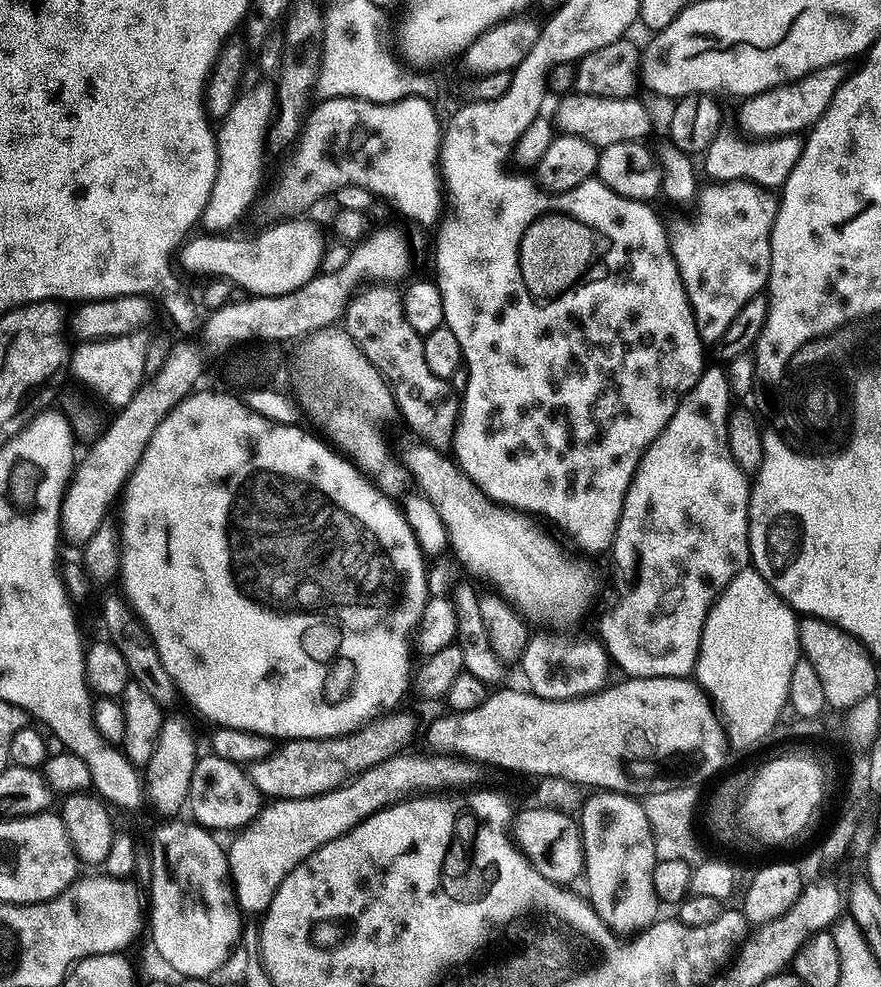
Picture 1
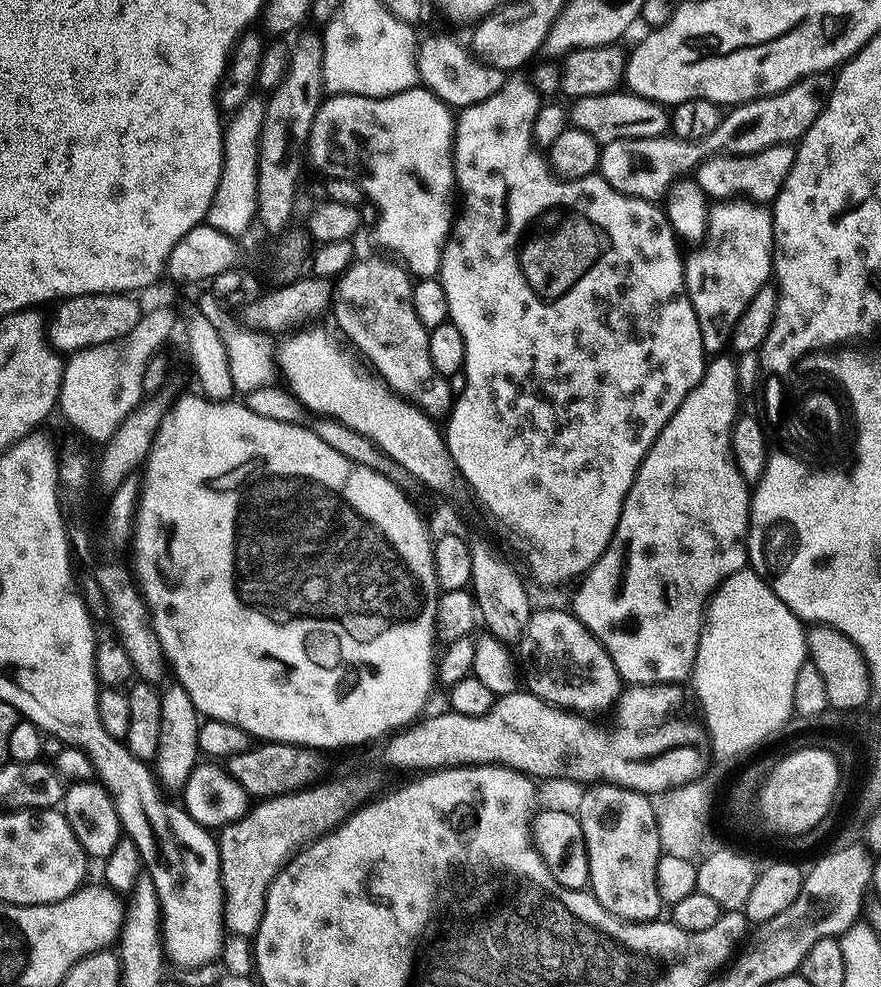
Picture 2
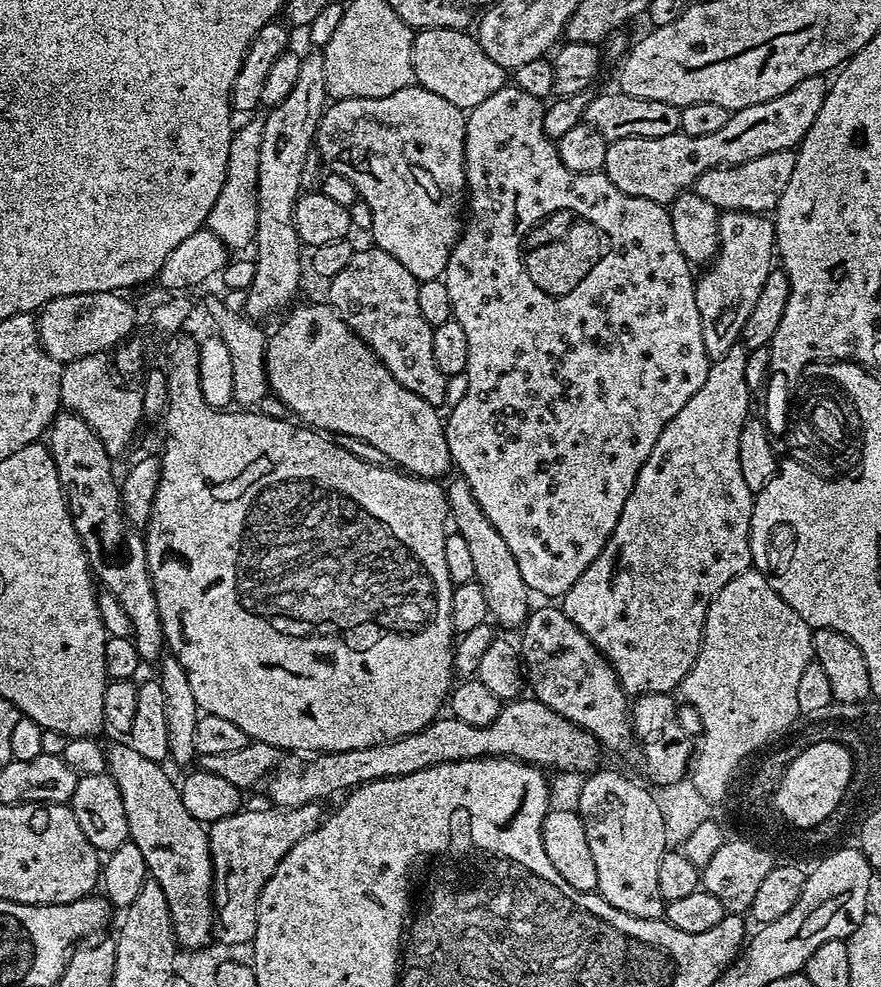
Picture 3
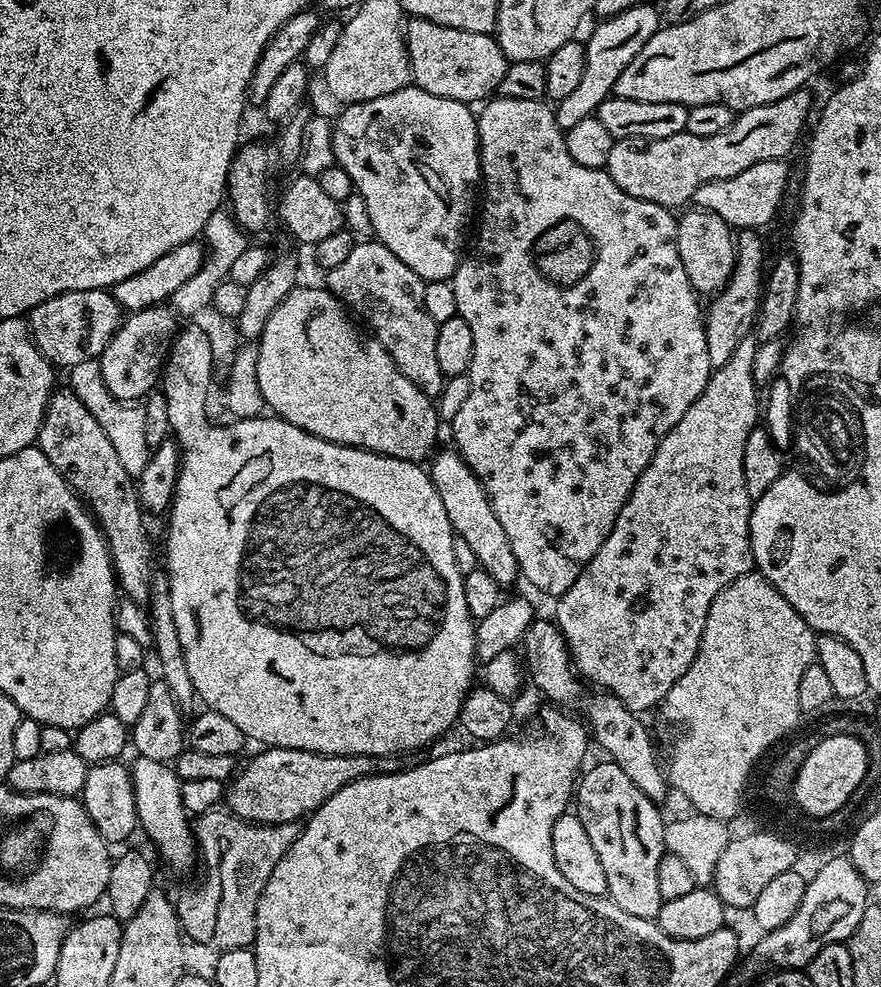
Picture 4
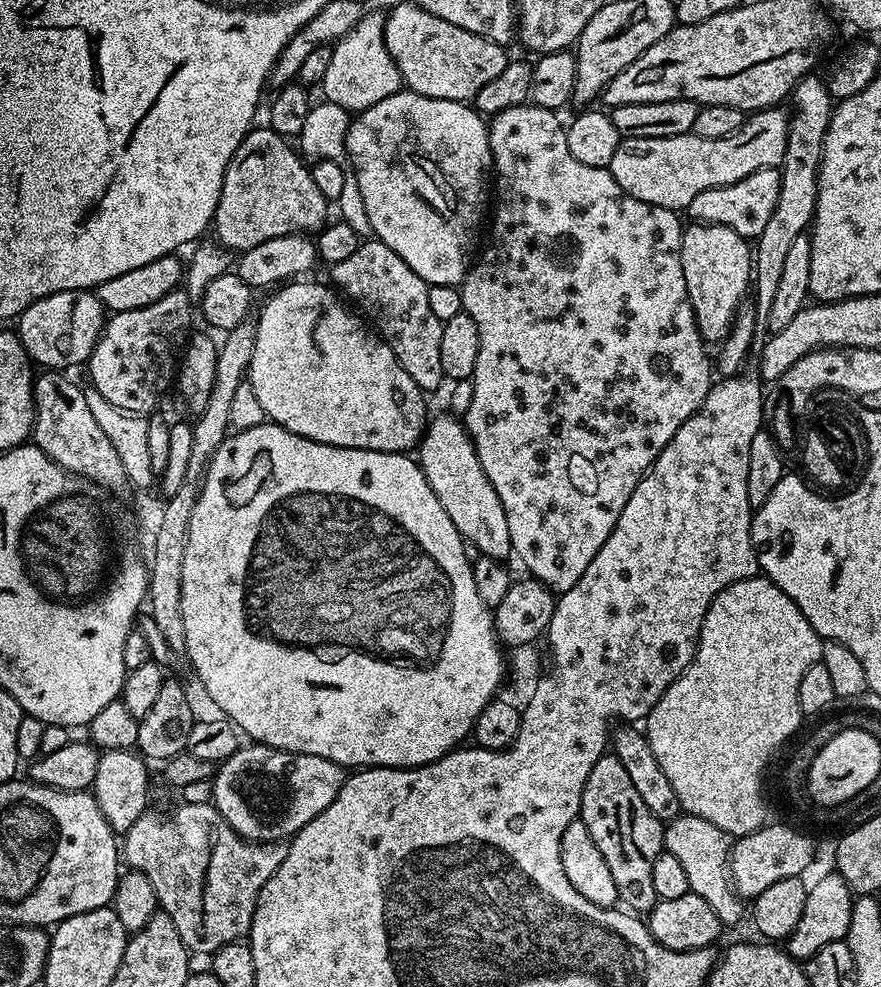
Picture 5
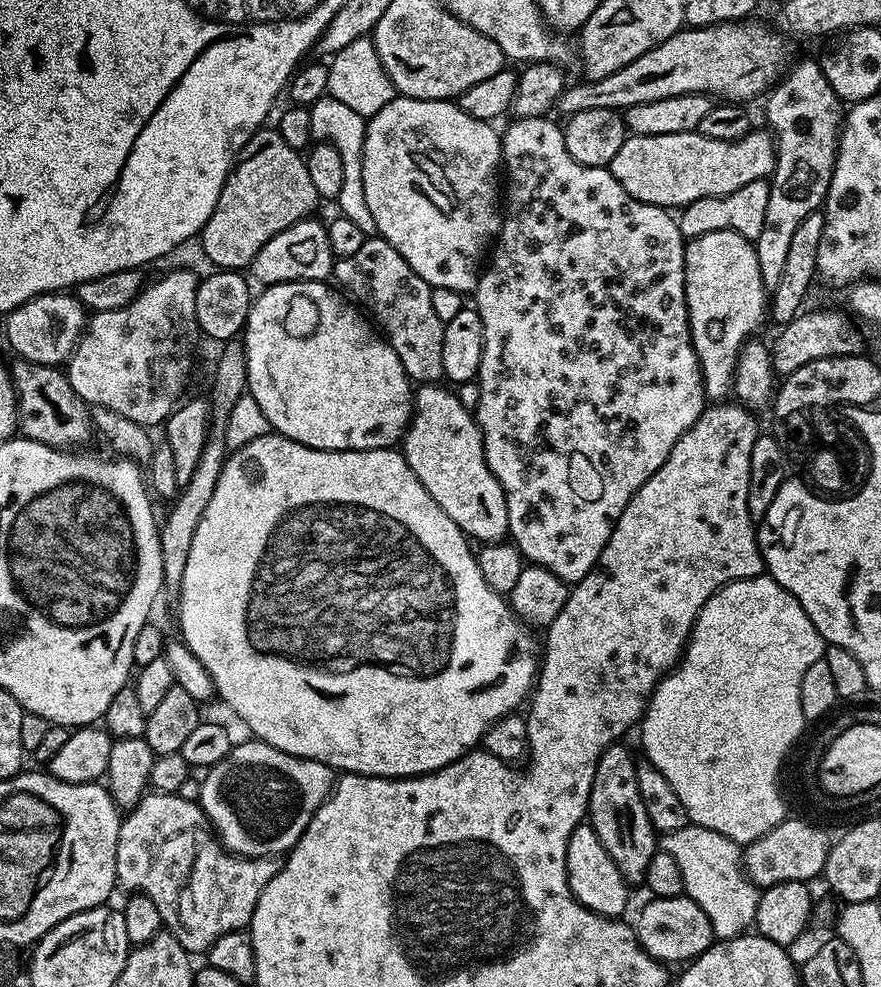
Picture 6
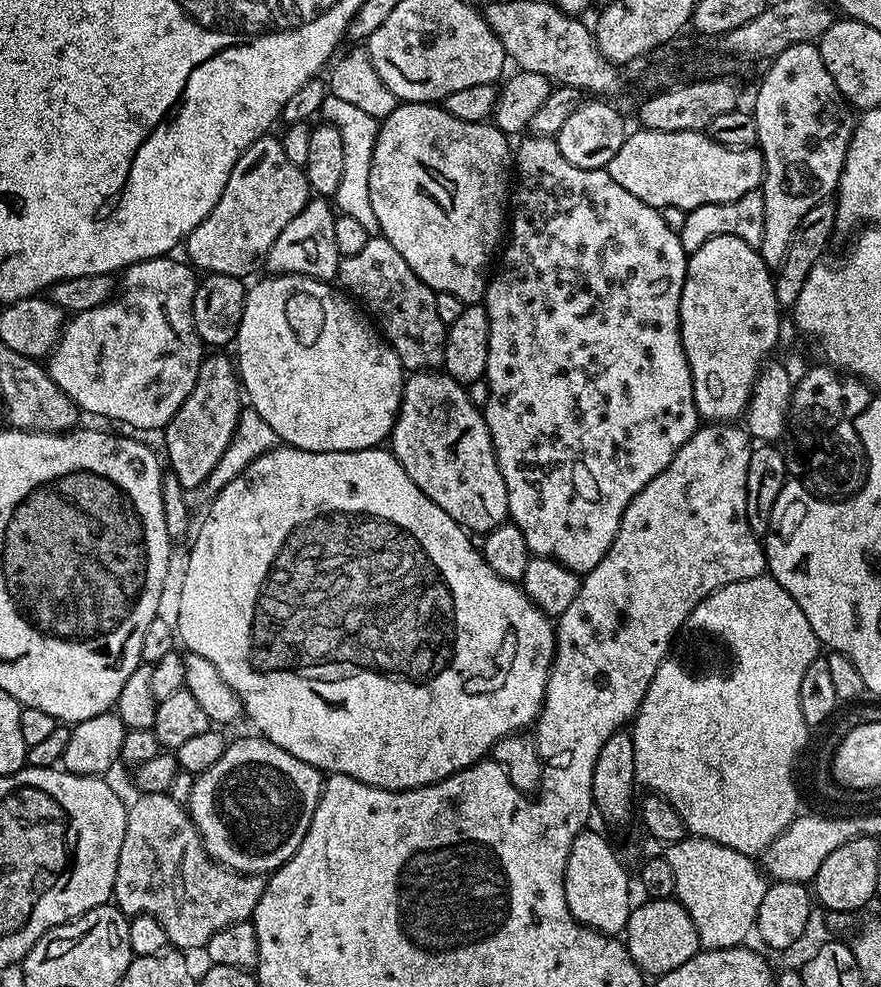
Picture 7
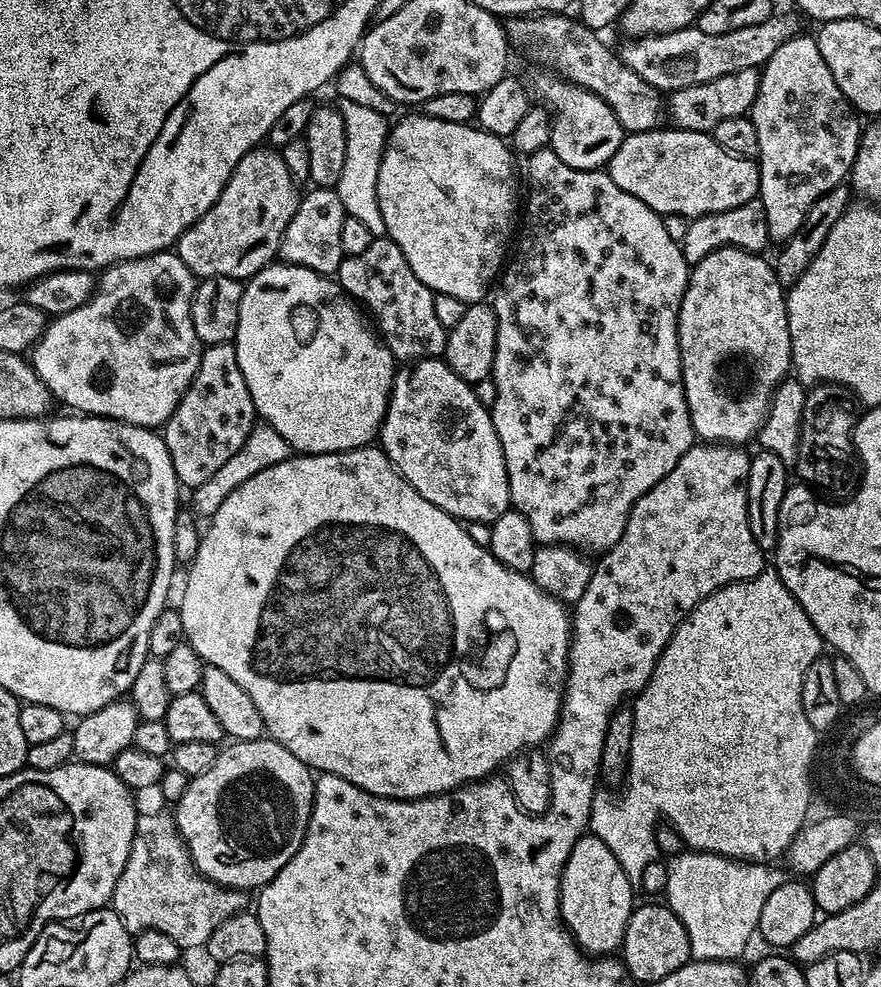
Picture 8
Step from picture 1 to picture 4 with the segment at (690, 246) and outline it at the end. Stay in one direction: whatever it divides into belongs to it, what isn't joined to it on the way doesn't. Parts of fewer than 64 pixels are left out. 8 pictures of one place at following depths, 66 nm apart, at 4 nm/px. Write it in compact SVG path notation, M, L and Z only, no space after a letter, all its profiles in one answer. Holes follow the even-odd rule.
M744 230L735 237L736 265L732 277L726 286L711 297L704 316L706 330L706 350L710 354L713 368L726 366L730 356L742 342L744 336L753 331L756 322L756 311L760 308L760 293L766 277L766 260L764 264L764 244L760 241L761 233L756 230Z

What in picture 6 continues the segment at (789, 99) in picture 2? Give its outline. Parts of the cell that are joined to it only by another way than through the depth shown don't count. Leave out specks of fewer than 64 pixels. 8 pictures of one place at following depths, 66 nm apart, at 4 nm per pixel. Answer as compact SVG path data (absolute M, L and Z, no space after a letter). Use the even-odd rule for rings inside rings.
M753 130L737 140L706 138L700 131L682 134L654 134L653 136L629 135L622 142L622 150L614 154L610 165L612 176L638 202L653 204L659 208L679 210L685 204L698 202L698 198L714 198L734 194L749 182L768 180L776 164L776 141L771 131Z

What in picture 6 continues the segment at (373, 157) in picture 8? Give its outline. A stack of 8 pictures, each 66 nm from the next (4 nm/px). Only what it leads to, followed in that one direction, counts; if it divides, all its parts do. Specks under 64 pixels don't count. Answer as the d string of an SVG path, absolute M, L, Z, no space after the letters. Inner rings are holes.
M327 94L318 102L314 102L308 108L308 112L310 114L312 140L330 143L334 146L334 150L338 150L338 154L342 154L344 177L340 194L336 199L339 213L361 228L366 238L375 237L378 234L378 230L374 223L374 218L371 217L370 208L366 203L362 185L362 142L364 141L365 116L350 110L350 106L345 106L343 102L338 102L338 98Z

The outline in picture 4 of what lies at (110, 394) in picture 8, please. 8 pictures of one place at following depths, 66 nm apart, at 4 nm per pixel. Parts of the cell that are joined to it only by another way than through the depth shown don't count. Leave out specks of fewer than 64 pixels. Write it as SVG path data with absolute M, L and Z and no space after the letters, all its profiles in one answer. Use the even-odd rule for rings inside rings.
M157 306L123 317L123 323L98 357L102 378L114 398L140 402L157 387L164 371L164 361L178 331L178 317L171 307Z

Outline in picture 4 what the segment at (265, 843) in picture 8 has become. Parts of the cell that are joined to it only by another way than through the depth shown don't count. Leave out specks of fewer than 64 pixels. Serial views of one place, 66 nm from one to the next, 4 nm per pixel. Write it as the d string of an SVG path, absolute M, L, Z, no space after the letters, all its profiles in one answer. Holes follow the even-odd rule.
M268 746L232 776L226 804L233 816L253 824L291 824L321 808L342 786L358 778L401 771L398 761L396 756L323 756L320 752Z

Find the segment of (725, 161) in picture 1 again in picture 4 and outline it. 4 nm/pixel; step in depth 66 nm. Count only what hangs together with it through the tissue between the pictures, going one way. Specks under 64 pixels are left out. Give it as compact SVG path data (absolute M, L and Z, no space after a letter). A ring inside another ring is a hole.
M787 159L754 162L754 166L742 170L742 174L734 174L734 178L718 178L698 186L691 203L699 211L718 214L733 230L764 230L788 192L788 163Z

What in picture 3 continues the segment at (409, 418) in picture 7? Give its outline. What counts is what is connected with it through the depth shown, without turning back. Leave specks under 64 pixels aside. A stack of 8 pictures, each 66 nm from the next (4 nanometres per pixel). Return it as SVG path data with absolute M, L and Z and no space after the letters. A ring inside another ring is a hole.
M456 478L452 485L447 485L448 511L451 523L456 523L455 531L466 540L471 557L474 558L475 579L482 586L486 597L489 617L499 626L519 629L530 613L528 596L530 590L522 580L521 570L518 568L510 548L503 541L502 536L495 530L488 515L478 506L470 486L462 478Z

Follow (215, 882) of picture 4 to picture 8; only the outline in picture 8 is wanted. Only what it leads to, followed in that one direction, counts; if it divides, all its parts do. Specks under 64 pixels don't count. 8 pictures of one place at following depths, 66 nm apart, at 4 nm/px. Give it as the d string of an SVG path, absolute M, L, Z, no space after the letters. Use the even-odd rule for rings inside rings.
M148 812L137 815L134 842L130 846L130 858L126 858L126 866L114 886L114 894L110 907L122 918L122 926L133 934L146 930L158 930L166 934L166 938L174 938L182 950L188 948L203 949L207 945L210 934L218 930L221 922L226 922L234 914L245 911L249 907L245 893L238 888L224 888L210 878L206 878L194 866L192 856L176 829L175 819L164 812Z

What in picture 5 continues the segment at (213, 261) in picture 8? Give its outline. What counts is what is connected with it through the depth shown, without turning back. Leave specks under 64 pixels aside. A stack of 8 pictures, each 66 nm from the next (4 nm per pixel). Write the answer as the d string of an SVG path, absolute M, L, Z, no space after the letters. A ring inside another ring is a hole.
M256 126L244 135L238 150L230 158L226 166L226 174L222 178L222 190L216 207L214 236L219 243L233 253L241 254L250 250L251 247L261 245L262 242L286 235L316 234L329 223L329 200L318 190L317 183L312 177L311 167L305 163L299 151L288 144L291 143L276 133L273 128Z

